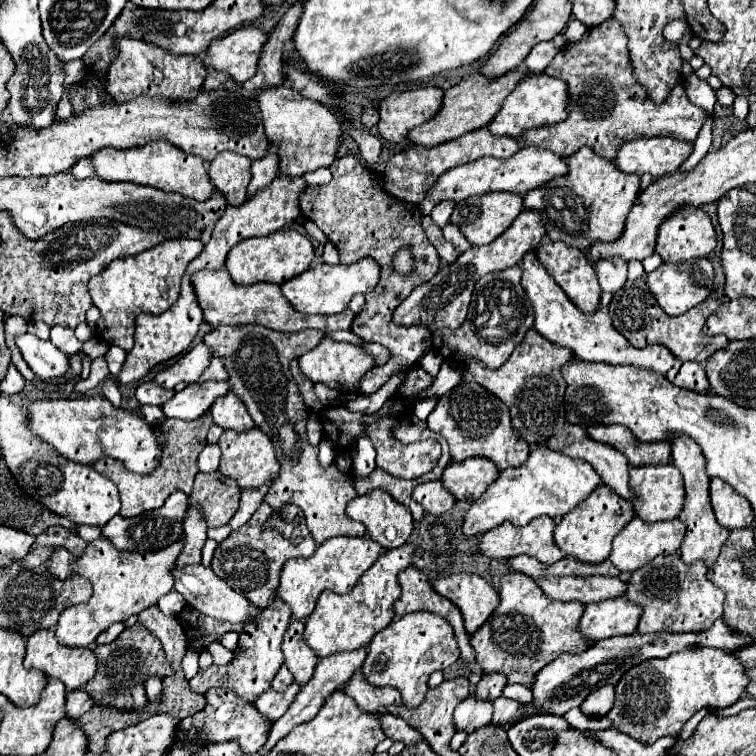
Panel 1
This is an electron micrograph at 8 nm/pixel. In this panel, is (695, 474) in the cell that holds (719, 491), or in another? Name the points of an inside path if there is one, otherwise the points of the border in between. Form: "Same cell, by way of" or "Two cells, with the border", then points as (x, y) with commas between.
Two cells, with the border (710, 479), (709, 496), (715, 518), (723, 528), (727, 528), (727, 530), (730, 531)

